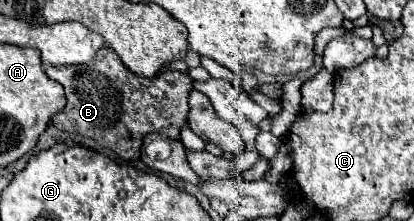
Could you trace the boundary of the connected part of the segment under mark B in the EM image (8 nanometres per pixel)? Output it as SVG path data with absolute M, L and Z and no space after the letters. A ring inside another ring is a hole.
M108 46L100 48L94 56L92 62L88 64L72 64L72 66L52 66L46 68L46 74L60 82L64 86L66 92L66 106L62 112L58 112L52 122L56 128L66 130L66 132L76 132L82 136L88 136L92 140L96 140L100 146L110 148L112 152L116 152L120 158L124 160L138 160L140 158L140 142L146 134L150 132L160 132L170 140L180 140L180 130L188 126L188 94L194 88L194 78L190 74L182 74L176 70L164 70L154 78L142 78L132 74L116 56L114 50L110 50ZM120 92L126 92L126 98L120 98Z

